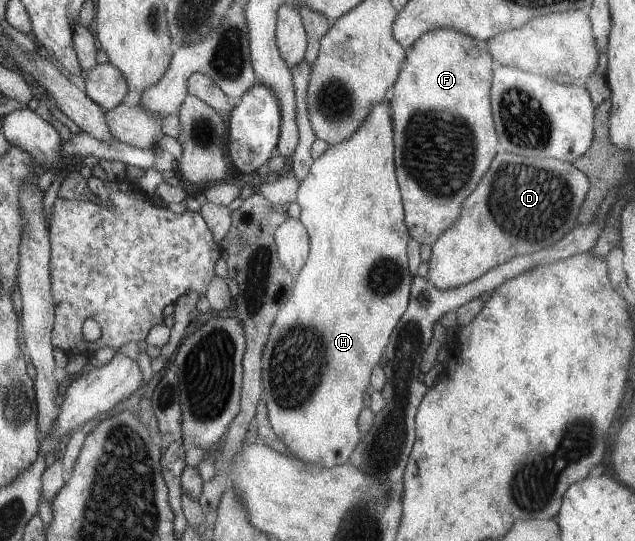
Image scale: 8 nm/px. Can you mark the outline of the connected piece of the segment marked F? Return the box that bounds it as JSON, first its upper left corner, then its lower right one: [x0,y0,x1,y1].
[389,28,497,246]

